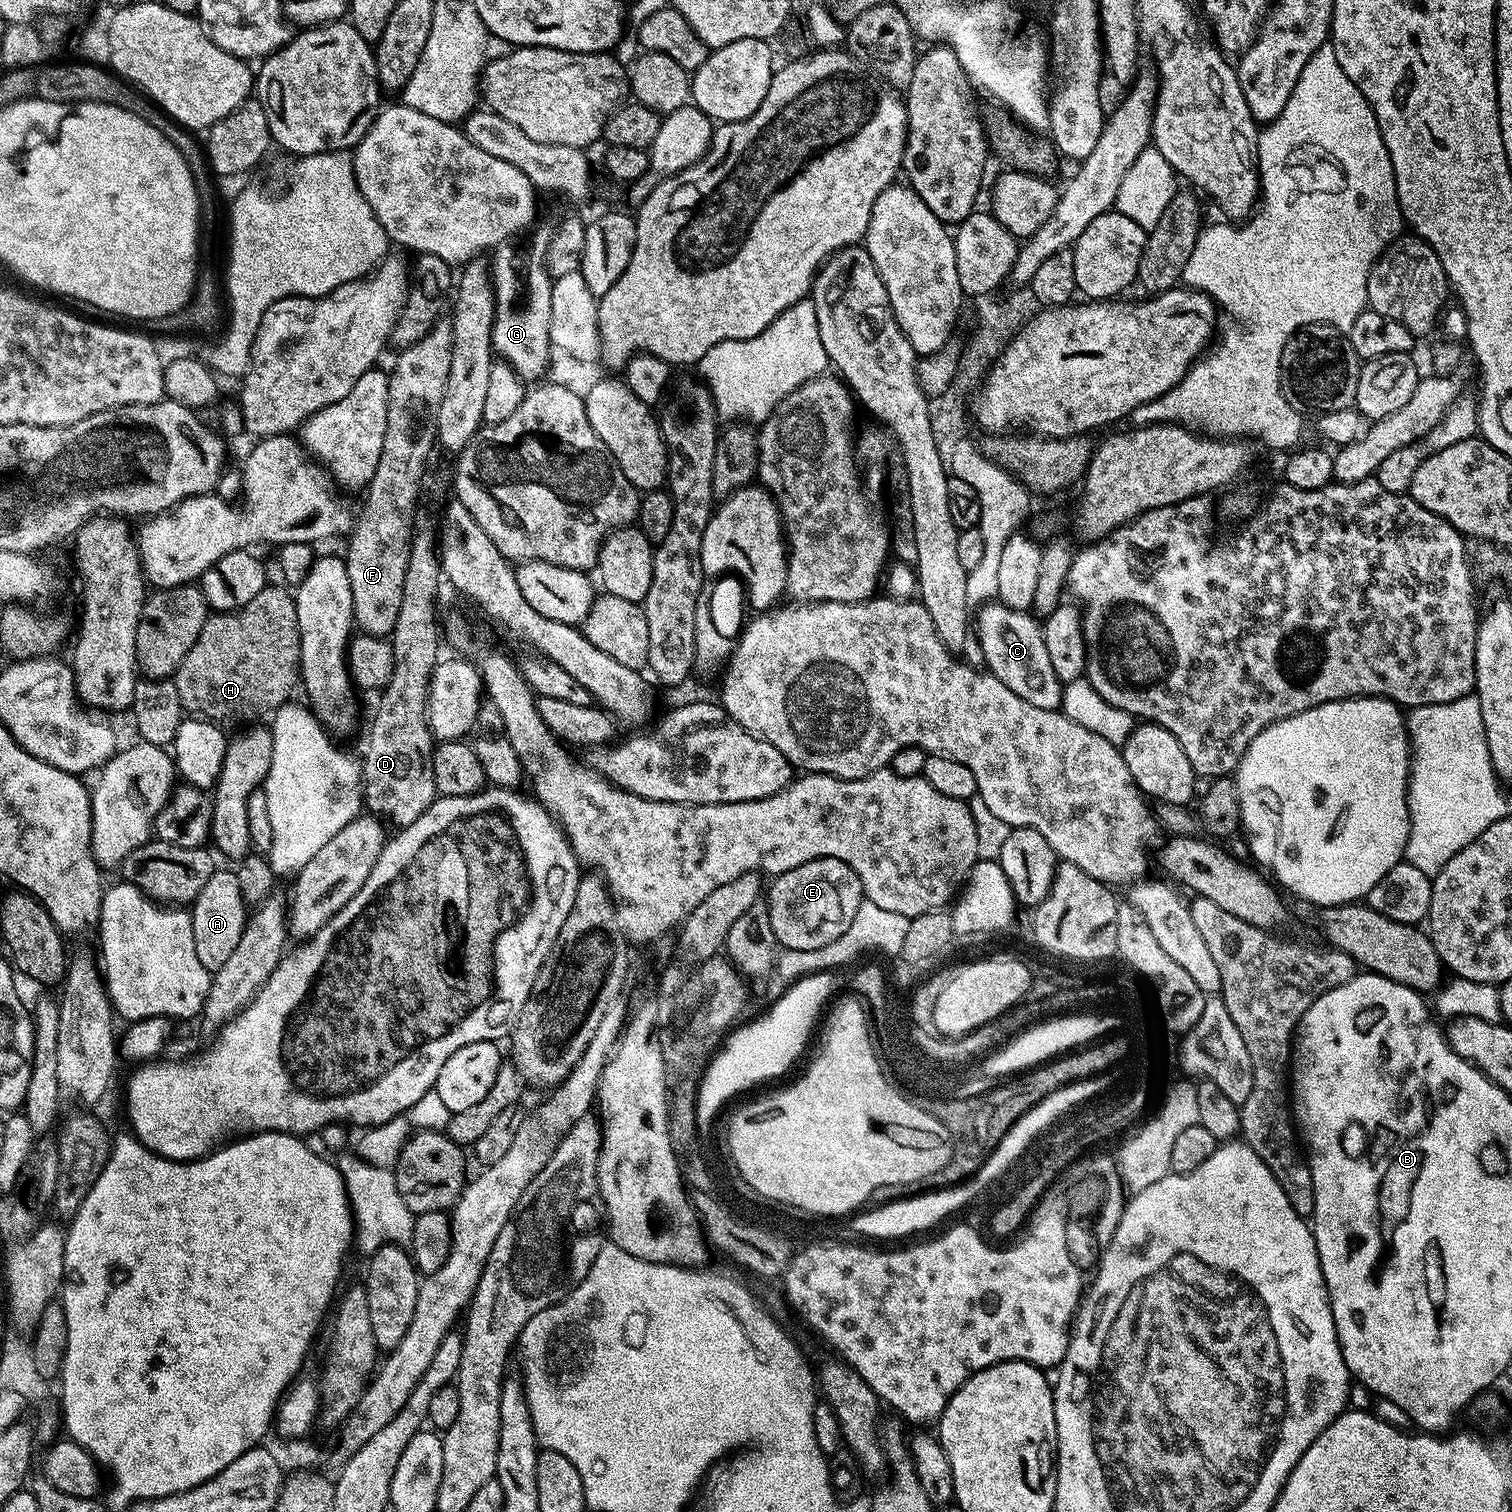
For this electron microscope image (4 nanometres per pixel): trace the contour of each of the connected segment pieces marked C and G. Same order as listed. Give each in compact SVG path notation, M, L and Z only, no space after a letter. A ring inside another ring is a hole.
M999 602L983 605L974 616L974 636L980 639L980 652L984 655L987 671L998 678L1018 698L1026 698L1038 710L1057 710L1062 702L1064 684L1054 674L1050 654L1046 654L1044 629L1041 621L1028 612L1018 612Z
M512 242L497 244L491 253L490 281L494 305L492 350L521 380L536 382L548 368L550 294L553 279L546 270L544 254L539 247L515 248L514 245Z

